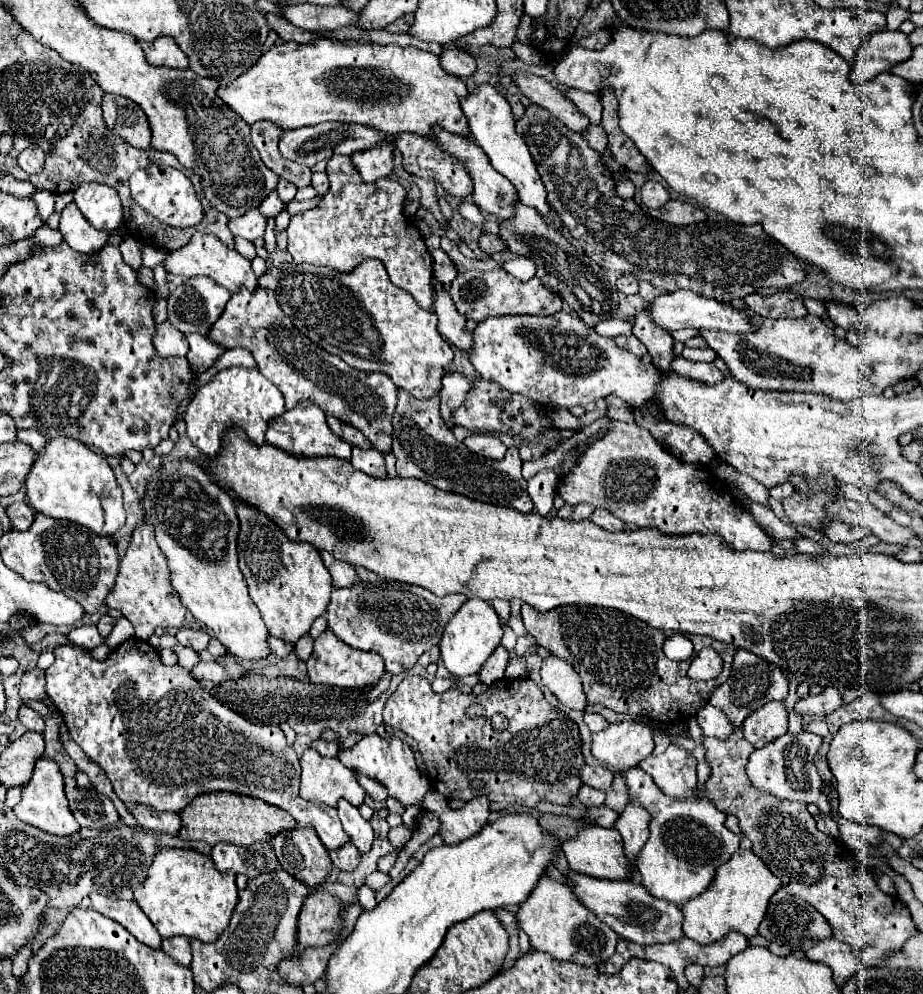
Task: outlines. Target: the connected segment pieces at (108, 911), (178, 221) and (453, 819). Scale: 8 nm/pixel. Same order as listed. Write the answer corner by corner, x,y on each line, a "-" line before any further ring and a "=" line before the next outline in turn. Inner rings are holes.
90,894
92,908
100,912
106,918
112,918
114,922
122,924
132,936
136,936
140,942
152,948
160,948
160,934
154,928
154,924
144,916
144,912
138,908
138,904
132,900
116,900
102,894
=
152,164
148,168
140,168
130,176
130,190
132,198
156,220
176,226
176,228
190,228
198,226
204,220
202,204
196,196
196,190
192,182
184,176
184,172
164,166
164,164
=
434,790
424,798
424,808
436,812
440,818
440,836
444,838
444,844
458,844
478,834
488,822
488,806
490,802
486,796
476,796
458,810
448,808
448,800

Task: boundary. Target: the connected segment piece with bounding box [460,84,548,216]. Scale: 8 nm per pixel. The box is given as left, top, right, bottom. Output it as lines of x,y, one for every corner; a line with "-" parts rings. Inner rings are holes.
480,84
474,92
470,92
466,98
460,100
460,106
468,118
470,136
486,152
494,170
500,172
502,176
506,176
516,186
516,192
518,192
518,198
522,204
532,206
538,210
538,214
546,216
548,214
546,188
540,180
540,174
538,174
536,164
532,160
532,154
528,152
526,140
522,138
522,134
516,132
516,120
514,120
514,114
512,114
508,100
498,92
496,86

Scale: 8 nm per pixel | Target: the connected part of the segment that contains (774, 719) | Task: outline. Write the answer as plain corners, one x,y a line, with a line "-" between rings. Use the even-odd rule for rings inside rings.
768,702
744,720
742,730
754,748
762,748
788,732
788,712
782,702

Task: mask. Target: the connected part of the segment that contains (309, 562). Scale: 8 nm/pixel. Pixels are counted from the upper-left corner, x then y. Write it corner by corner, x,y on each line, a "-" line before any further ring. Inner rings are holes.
236,496
234,504
240,520
238,562
240,572
248,582
250,598
258,606
268,632
288,644
294,644
300,636
308,634
312,622
326,612
332,590
330,572
312,544
290,540
264,512
240,502

